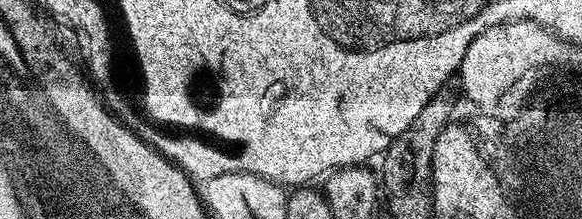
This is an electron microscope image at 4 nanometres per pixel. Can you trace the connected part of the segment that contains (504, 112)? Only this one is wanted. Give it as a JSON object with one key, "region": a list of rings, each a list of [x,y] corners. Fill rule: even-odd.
{"region":[[[534,20],[498,21],[491,29],[486,29],[484,33],[475,35],[472,45],[465,51],[458,70],[458,79],[465,98],[467,95],[488,117],[508,119],[508,121],[515,120],[517,114],[522,111],[523,99],[533,92],[532,73],[534,73],[534,67],[546,59],[548,41],[551,37],[550,32]]]}

